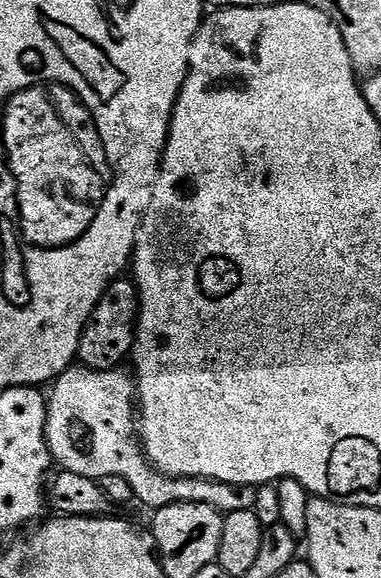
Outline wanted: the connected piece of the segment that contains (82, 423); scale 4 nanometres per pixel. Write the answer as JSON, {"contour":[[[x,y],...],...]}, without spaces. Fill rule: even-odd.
{"contour":[[[72,367],[66,369],[60,377],[55,378],[53,384],[50,386],[50,389],[52,388],[51,393],[49,392],[49,396],[47,397],[47,446],[51,452],[54,464],[64,473],[85,475],[91,481],[99,482],[102,477],[117,475],[117,479],[125,479],[125,483],[129,483],[129,487],[133,487],[135,501],[138,502],[138,504],[148,505],[148,510],[151,511],[164,509],[170,505],[176,505],[177,503],[201,503],[202,505],[213,507],[224,515],[232,513],[233,511],[245,511],[246,509],[252,508],[255,503],[255,494],[248,486],[226,485],[220,481],[204,481],[201,477],[166,477],[164,473],[159,472],[159,470],[148,461],[146,453],[144,453],[141,448],[141,442],[137,432],[137,390],[135,388],[135,382],[130,372],[123,372],[124,370],[122,368],[110,369],[109,371],[97,371],[96,369]]]}

